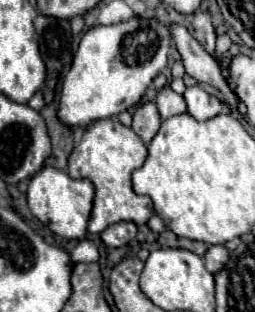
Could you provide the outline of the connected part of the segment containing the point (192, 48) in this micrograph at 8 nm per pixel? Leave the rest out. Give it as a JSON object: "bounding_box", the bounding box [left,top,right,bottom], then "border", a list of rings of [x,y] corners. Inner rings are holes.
{"bounding_box":[170,23,238,107],"border":[[[172,23],[170,33],[172,33],[174,47],[182,55],[182,63],[186,67],[186,73],[190,77],[194,77],[198,83],[208,83],[208,85],[218,87],[220,93],[224,95],[224,103],[228,107],[236,107],[238,97],[230,91],[226,79],[222,77],[218,61],[206,53],[206,49],[200,45],[200,41],[196,37],[192,37],[192,33],[186,27]]]}

